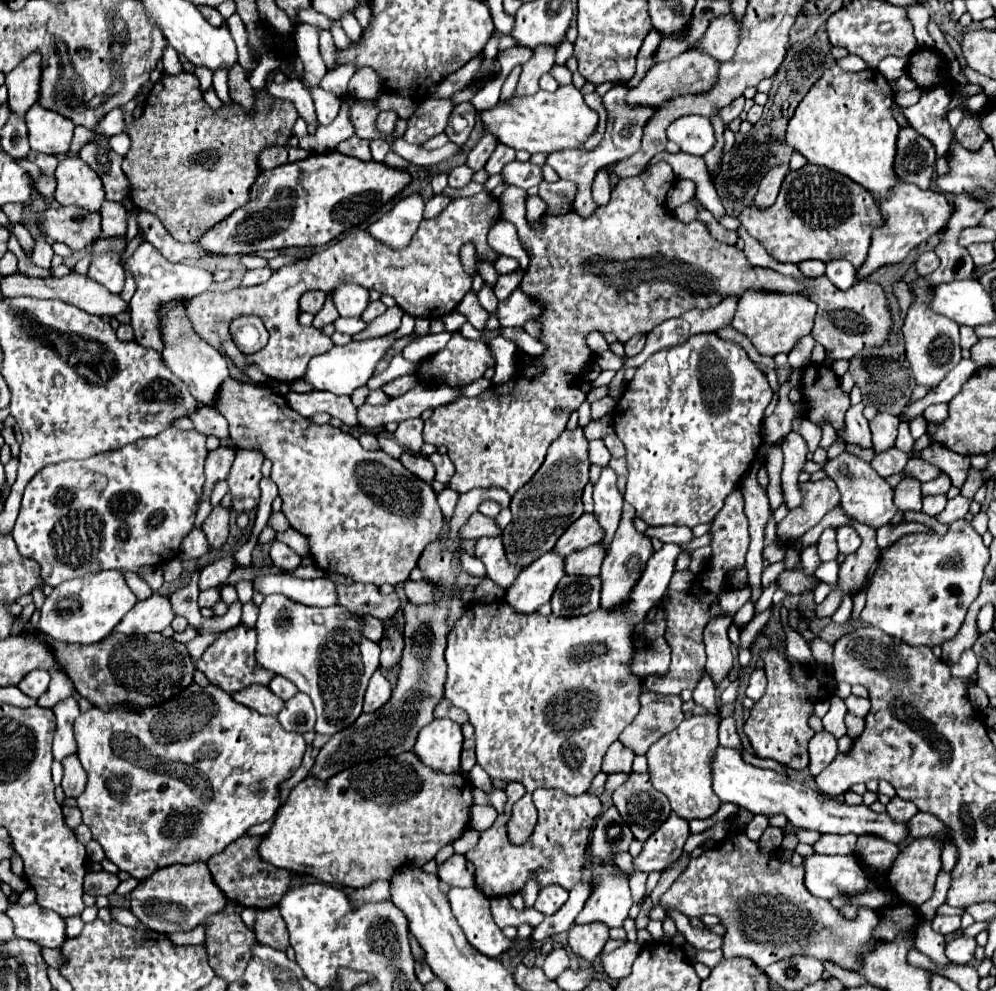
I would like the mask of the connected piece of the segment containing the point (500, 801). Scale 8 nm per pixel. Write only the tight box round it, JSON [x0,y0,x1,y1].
[486,786,506,812]

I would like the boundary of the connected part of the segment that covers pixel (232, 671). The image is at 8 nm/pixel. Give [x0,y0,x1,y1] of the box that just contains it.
[196,624,276,692]

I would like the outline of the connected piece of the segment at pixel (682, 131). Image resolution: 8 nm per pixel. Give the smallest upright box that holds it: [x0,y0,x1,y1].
[666,114,716,156]

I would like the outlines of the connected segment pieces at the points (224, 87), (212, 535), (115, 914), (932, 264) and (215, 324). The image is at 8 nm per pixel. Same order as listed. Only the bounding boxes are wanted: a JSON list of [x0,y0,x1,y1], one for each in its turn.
[[214,66,230,104],[202,506,230,550],[110,907,138,928],[916,252,940,276],[184,192,500,382]]

